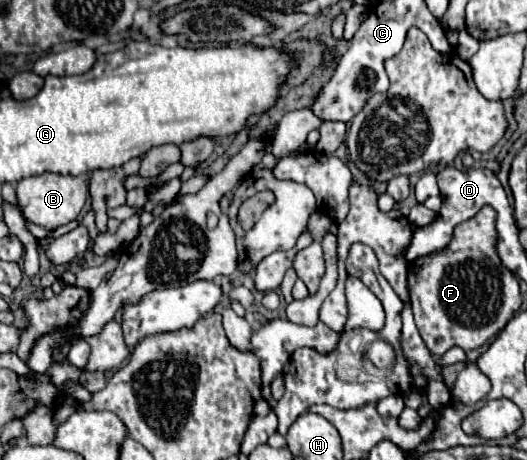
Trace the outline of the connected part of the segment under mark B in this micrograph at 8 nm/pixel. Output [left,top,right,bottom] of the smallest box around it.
[17,173,89,229]

